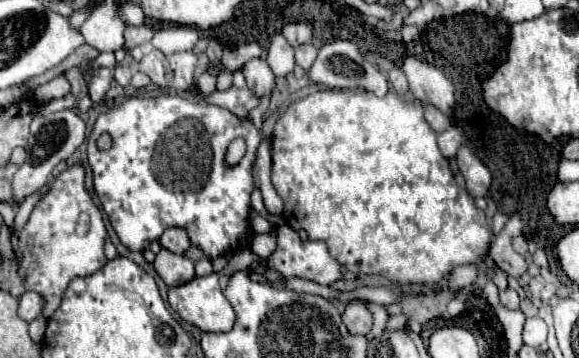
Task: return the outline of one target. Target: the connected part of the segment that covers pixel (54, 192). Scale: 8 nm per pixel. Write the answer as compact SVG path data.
M74 163L70 169L52 177L42 199L30 213L28 223L18 231L18 275L24 279L28 291L36 291L44 297L46 305L42 315L46 319L58 309L70 279L92 275L108 261L104 255L108 233L100 209L84 187L84 175L84 167Z

